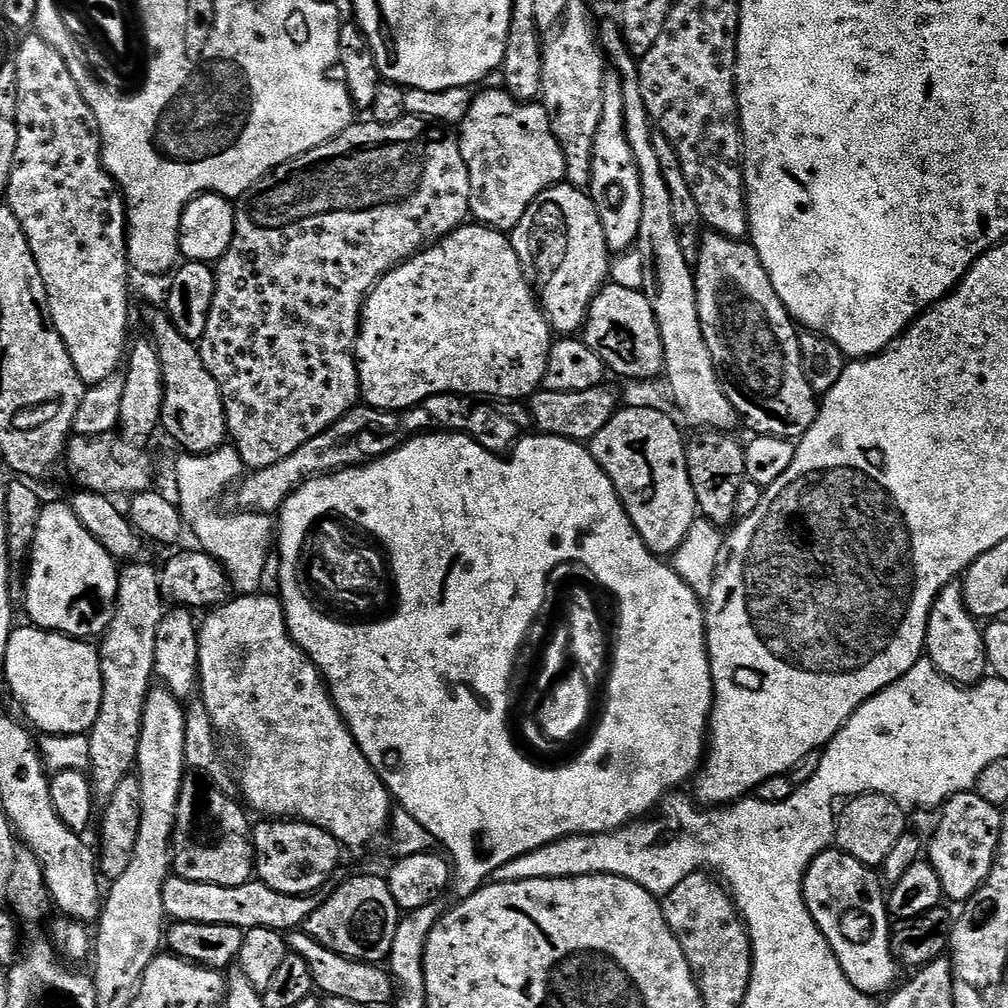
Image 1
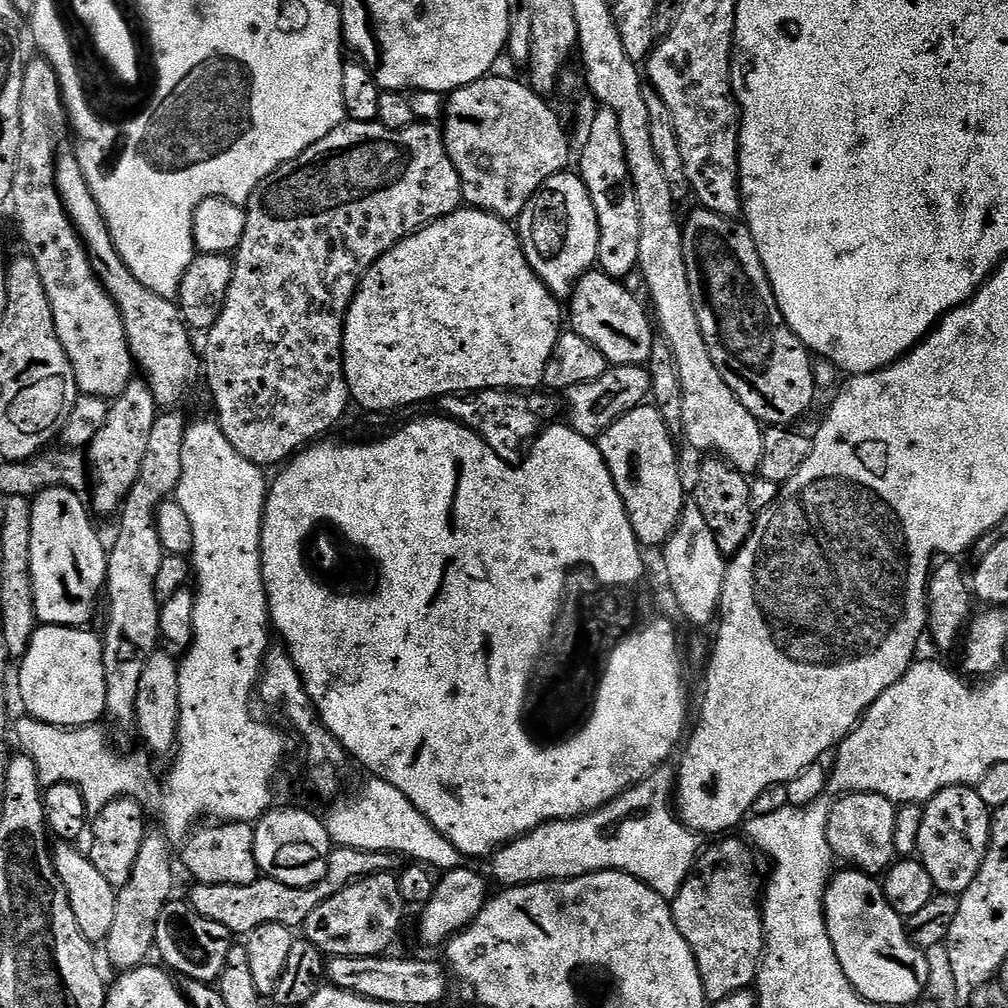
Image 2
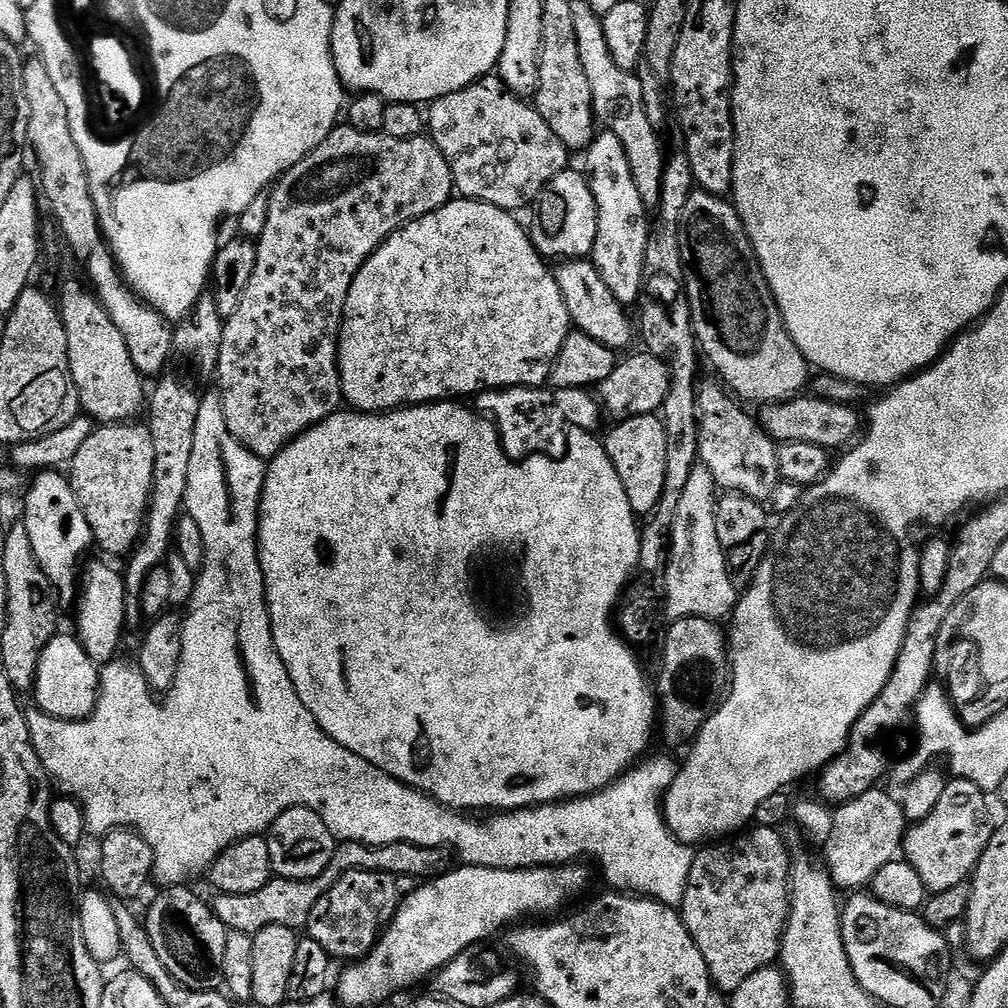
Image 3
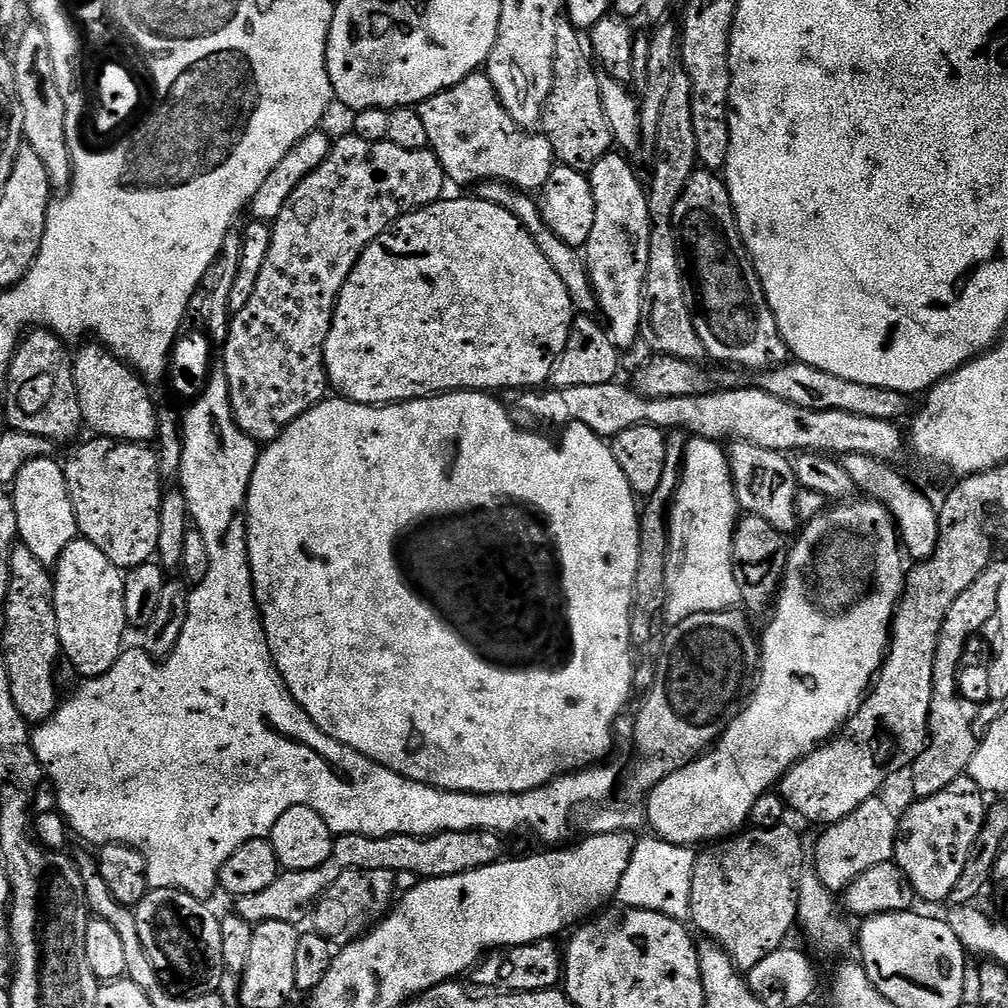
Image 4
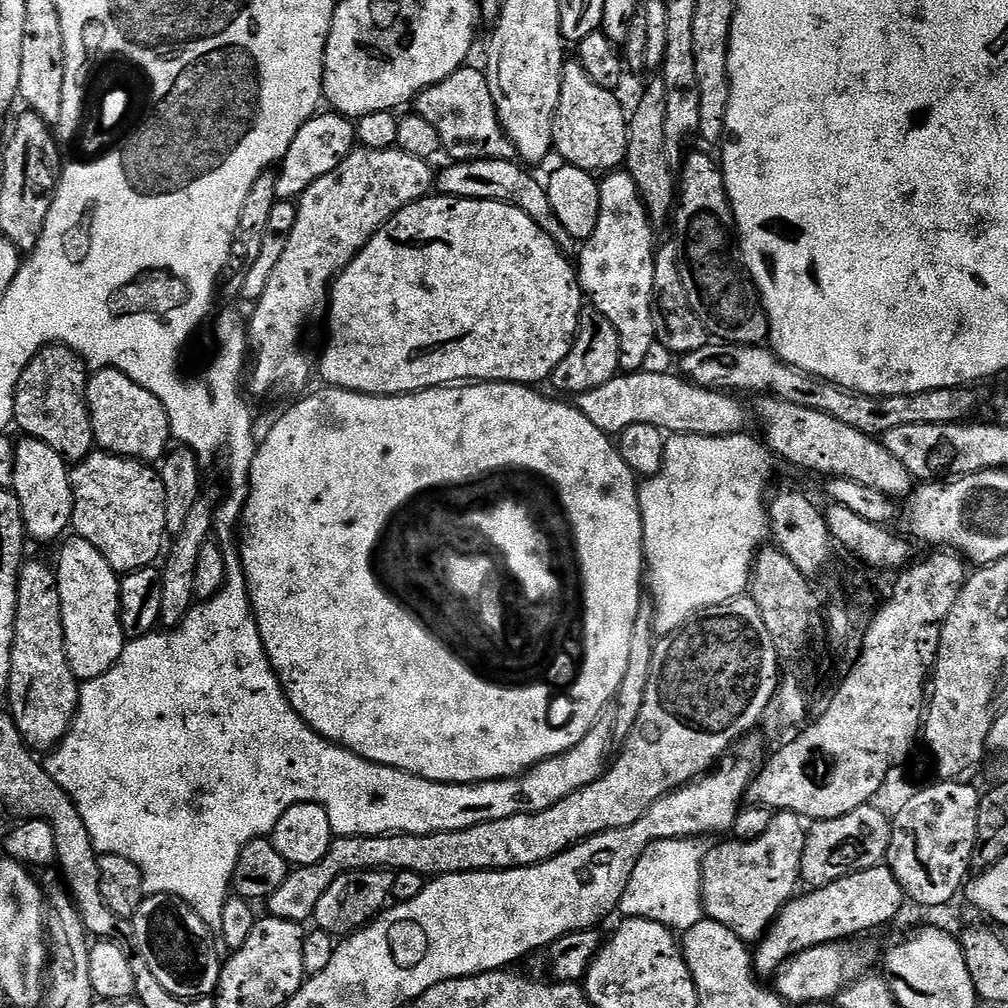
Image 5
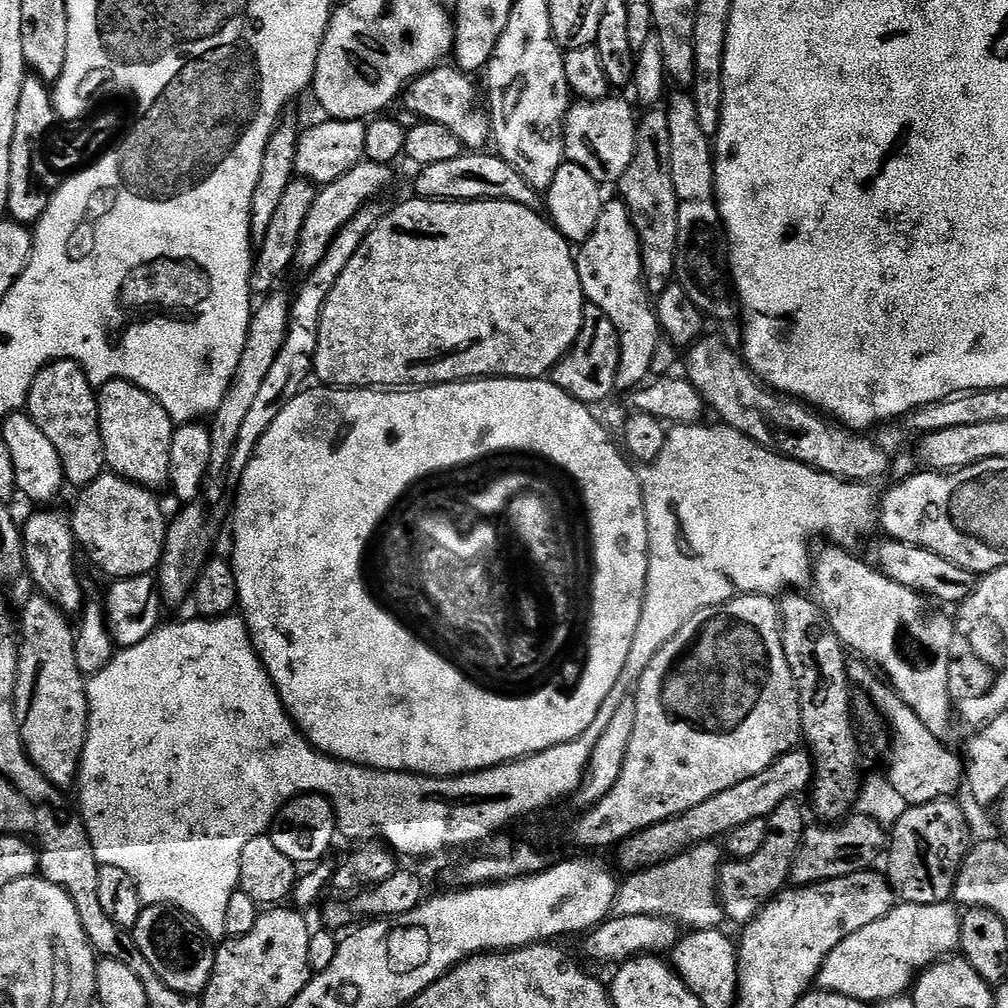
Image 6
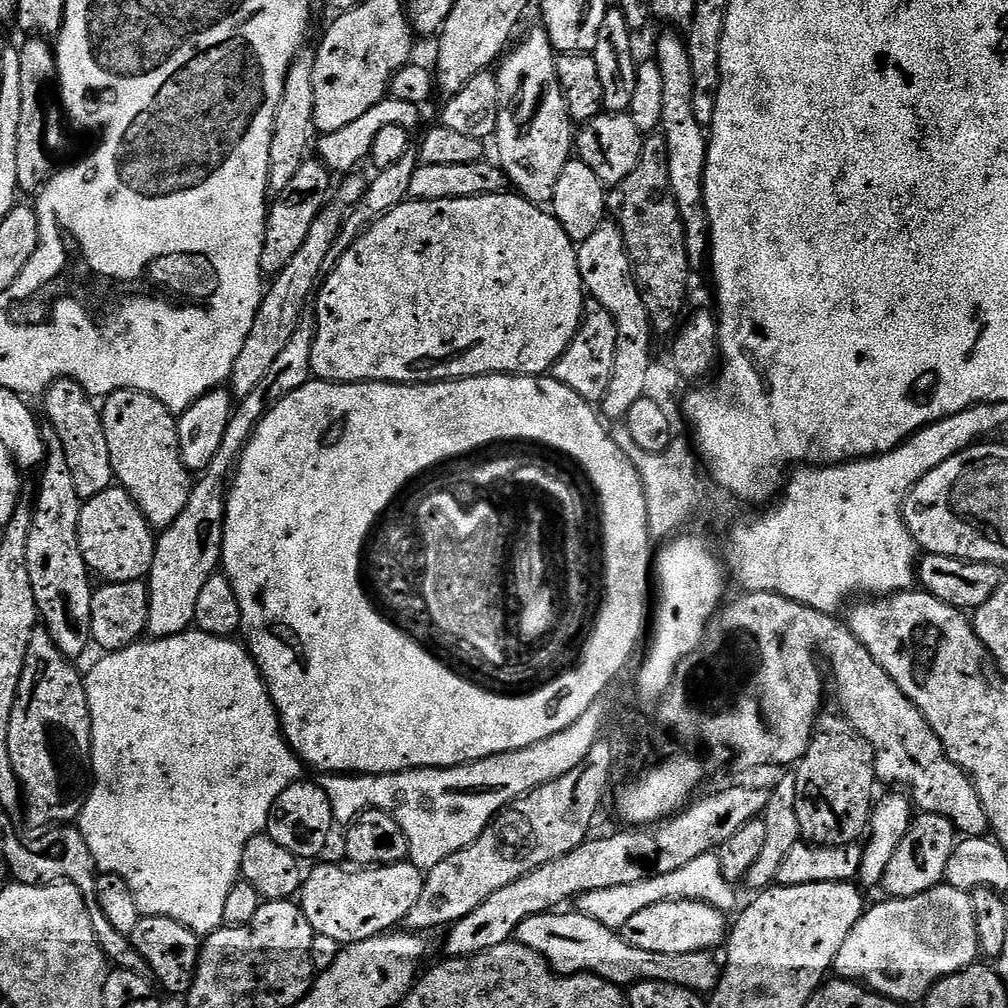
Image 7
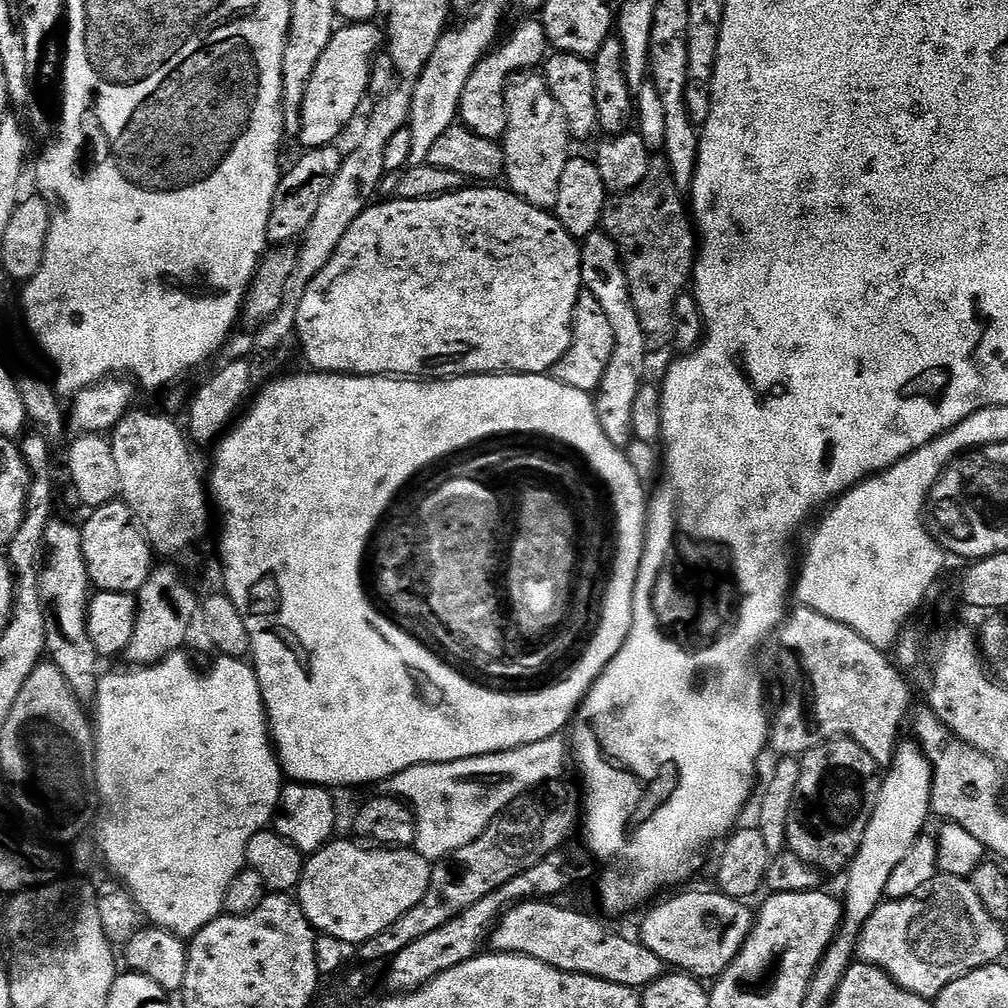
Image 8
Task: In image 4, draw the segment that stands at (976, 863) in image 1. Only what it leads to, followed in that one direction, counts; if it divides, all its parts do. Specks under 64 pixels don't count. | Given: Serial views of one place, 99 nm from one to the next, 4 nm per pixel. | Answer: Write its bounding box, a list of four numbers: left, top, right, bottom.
[894,774,986,904]

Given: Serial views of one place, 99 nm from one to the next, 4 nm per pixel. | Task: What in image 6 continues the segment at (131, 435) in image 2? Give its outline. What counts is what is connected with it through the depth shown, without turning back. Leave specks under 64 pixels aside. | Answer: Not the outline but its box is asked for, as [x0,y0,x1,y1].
[71,470,169,580]

